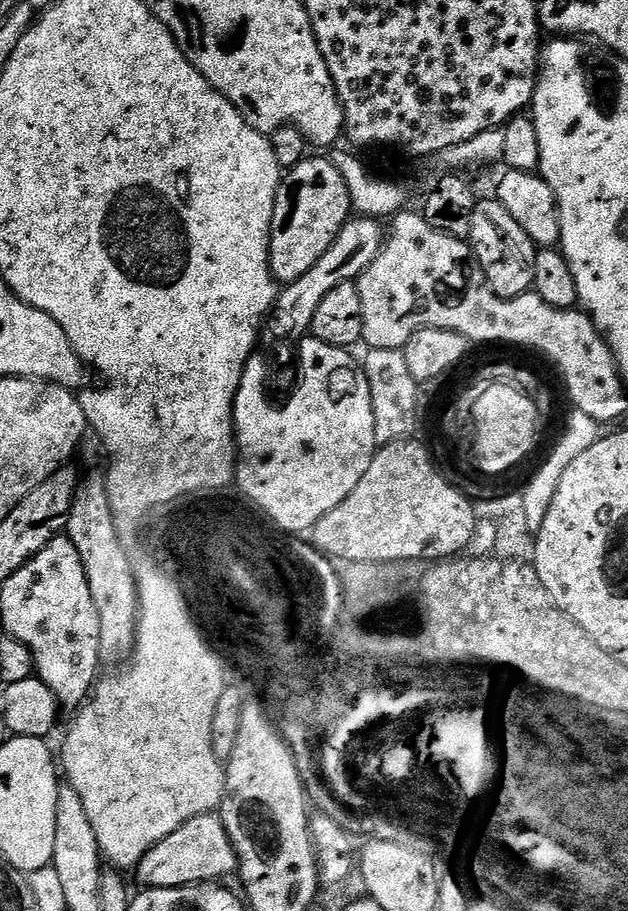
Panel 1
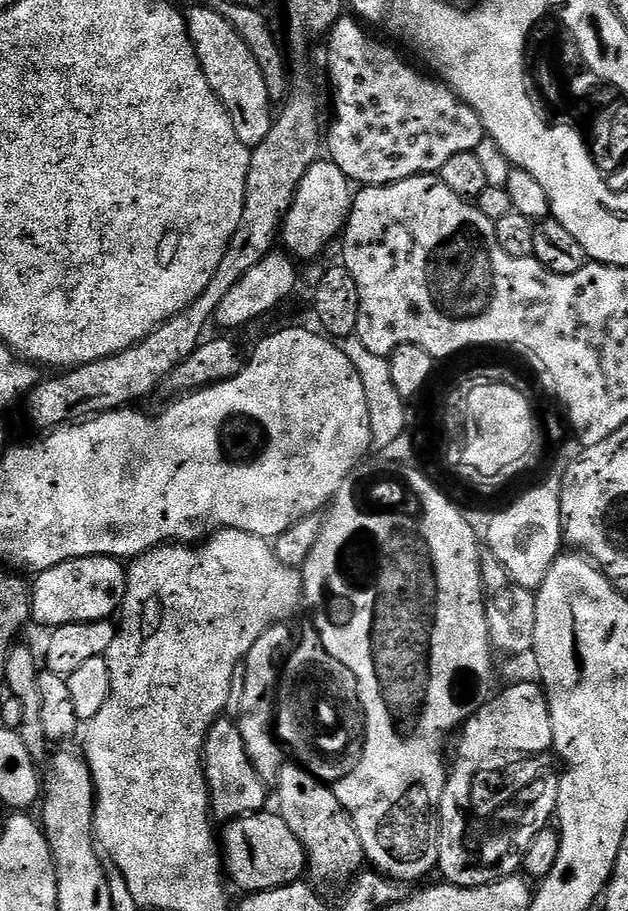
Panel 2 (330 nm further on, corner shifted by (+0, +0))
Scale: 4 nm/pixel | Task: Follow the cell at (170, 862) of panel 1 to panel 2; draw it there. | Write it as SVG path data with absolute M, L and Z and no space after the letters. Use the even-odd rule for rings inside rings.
M275 811L253 812L251 816L240 816L227 821L222 843L222 868L227 879L241 888L241 893L265 892L295 884L305 875L308 859L302 842L294 838L294 830Z

